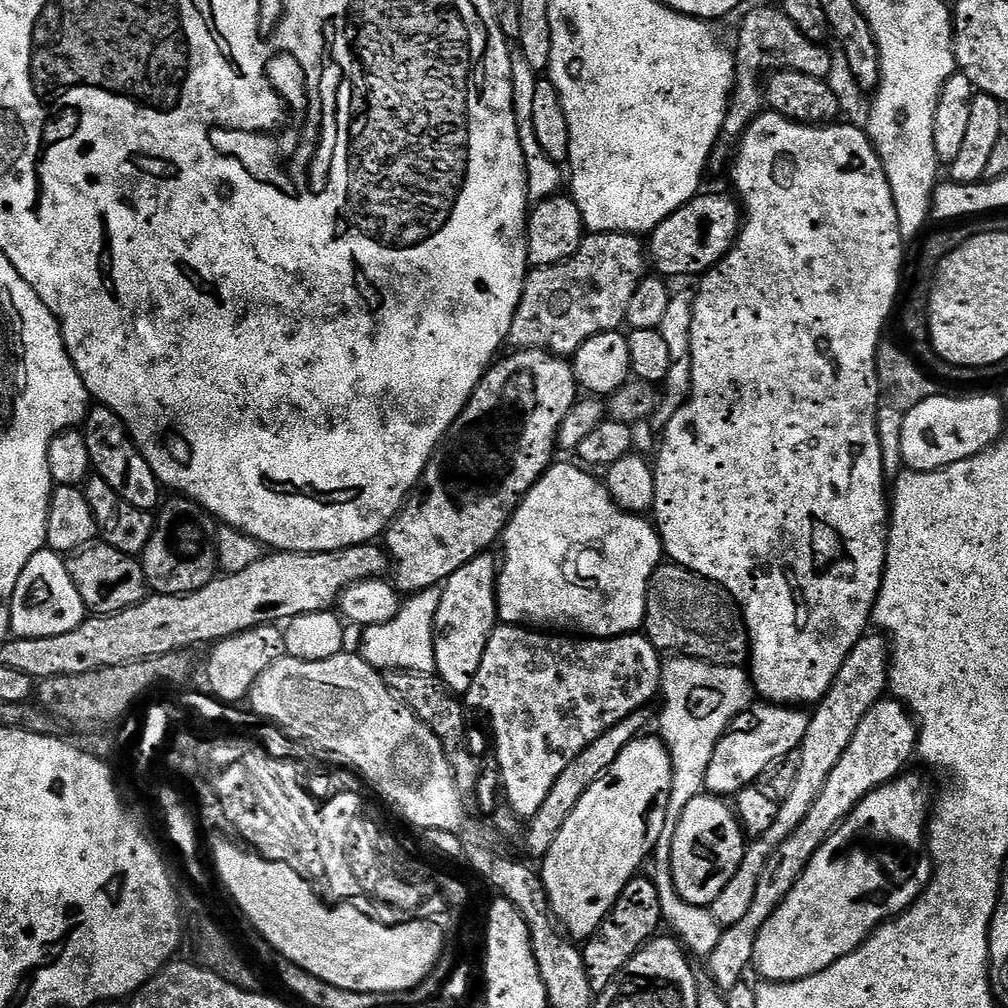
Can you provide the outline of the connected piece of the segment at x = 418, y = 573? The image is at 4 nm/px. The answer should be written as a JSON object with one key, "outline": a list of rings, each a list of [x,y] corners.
{"outline":[[[522,348],[511,354],[505,360],[497,359],[485,372],[442,446],[437,448],[420,481],[404,501],[404,507],[388,525],[386,547],[394,561],[394,584],[401,593],[443,585],[454,570],[489,551],[491,544],[503,537],[524,495],[554,463],[552,455],[558,452],[560,427],[578,399],[576,371],[565,357],[542,348]]]}

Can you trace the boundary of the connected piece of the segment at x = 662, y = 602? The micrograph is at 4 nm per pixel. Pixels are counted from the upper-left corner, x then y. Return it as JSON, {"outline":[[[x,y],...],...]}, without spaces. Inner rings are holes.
{"outline":[[[675,562],[661,563],[652,577],[642,632],[661,654],[689,656],[692,660],[723,664],[729,668],[747,665],[750,660],[744,611],[732,593],[721,584]]]}

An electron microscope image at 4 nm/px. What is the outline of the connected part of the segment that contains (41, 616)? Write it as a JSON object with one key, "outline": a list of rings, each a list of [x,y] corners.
{"outline":[[[45,547],[22,570],[18,586],[14,586],[14,598],[10,606],[11,635],[22,638],[50,638],[54,634],[70,634],[86,618],[86,609],[74,578],[70,578],[65,557]]]}

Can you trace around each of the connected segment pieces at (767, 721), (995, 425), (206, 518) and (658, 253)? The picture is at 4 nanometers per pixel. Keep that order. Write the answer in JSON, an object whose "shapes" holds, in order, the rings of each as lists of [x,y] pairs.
{"shapes":[[[[767,702],[753,703],[745,712],[738,713],[718,746],[714,746],[710,767],[706,770],[705,789],[711,795],[732,798],[743,788],[753,787],[770,762],[778,762],[778,758],[786,758],[786,754],[799,749],[806,738],[808,717],[803,707]]],[[[937,394],[934,398],[926,398],[926,402],[918,402],[918,406],[904,412],[902,422],[902,458],[905,465],[913,472],[933,472],[939,468],[950,466],[954,462],[962,462],[966,458],[976,456],[991,448],[1000,439],[1004,428],[1004,409],[1006,404],[999,395],[994,396],[944,396]]],[[[187,498],[177,504],[165,503],[156,516],[156,525],[142,553],[144,573],[148,587],[162,596],[184,596],[196,592],[216,579],[216,529],[217,521],[210,513]]],[[[697,194],[691,202],[683,204],[670,218],[657,228],[651,229],[646,240],[646,255],[651,267],[661,277],[696,276],[703,277],[720,259],[727,254],[740,235],[742,208],[731,195],[704,196]]]]}

